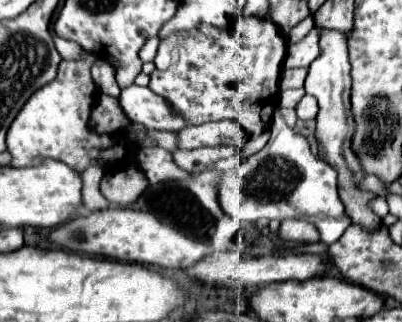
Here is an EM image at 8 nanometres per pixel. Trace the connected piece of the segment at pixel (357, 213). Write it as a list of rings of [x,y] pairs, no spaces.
[[[315,23],[315,29],[319,31],[319,47],[321,55],[311,63],[309,75],[305,79],[305,91],[309,95],[315,95],[319,101],[319,115],[317,115],[317,141],[323,143],[323,153],[327,157],[327,163],[339,173],[339,197],[343,197],[343,203],[347,205],[347,211],[351,213],[353,223],[359,223],[363,227],[379,225],[381,217],[377,217],[367,203],[375,197],[373,193],[365,193],[357,189],[357,183],[363,179],[363,173],[359,173],[359,165],[355,165],[355,157],[351,157],[351,111],[349,111],[349,93],[351,93],[351,67],[349,67],[349,53],[347,53],[347,39],[341,31],[325,29]]]

